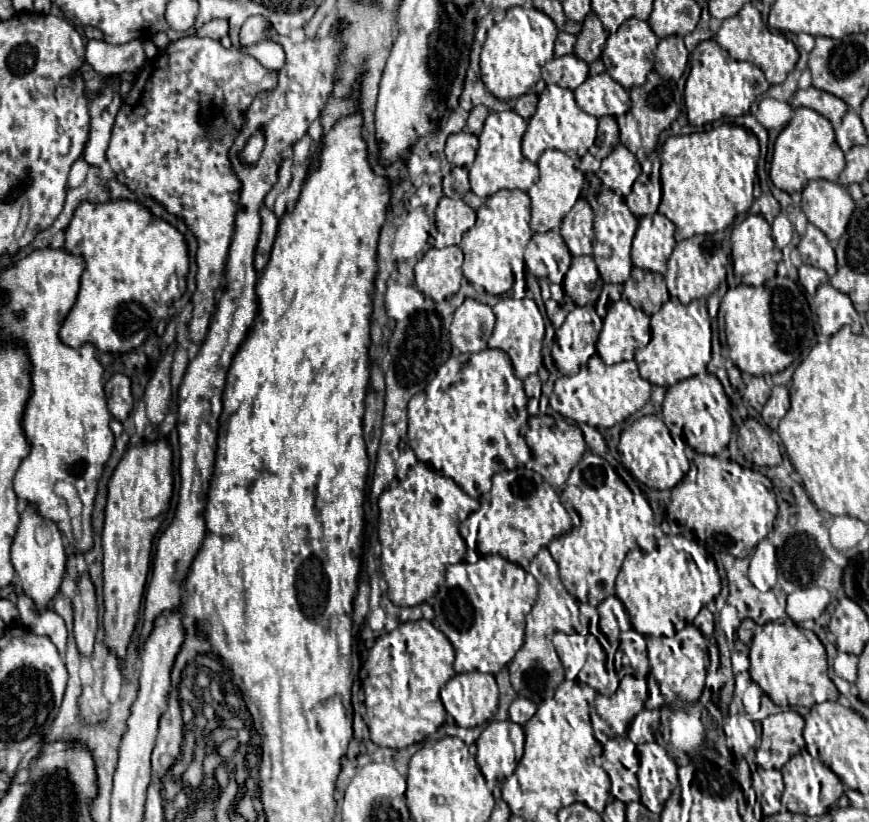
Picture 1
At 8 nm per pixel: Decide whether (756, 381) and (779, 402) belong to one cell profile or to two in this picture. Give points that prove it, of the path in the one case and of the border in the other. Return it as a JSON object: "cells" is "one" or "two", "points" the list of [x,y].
{"cells":"two","points":[[759,414],[760,411],[763,409],[763,406],[767,403],[767,400],[771,397],[771,385]]}

